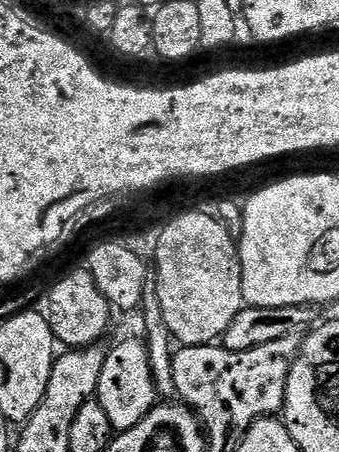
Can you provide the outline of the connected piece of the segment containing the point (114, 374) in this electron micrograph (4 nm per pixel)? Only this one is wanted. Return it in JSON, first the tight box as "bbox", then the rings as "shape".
{"bbox":[95,338,159,433],"shape":[[[140,338],[129,339],[110,350],[105,356],[103,373],[99,373],[99,385],[95,396],[99,405],[103,405],[114,432],[120,433],[139,425],[143,417],[158,402],[159,396],[153,383],[151,361],[146,344]]]}

